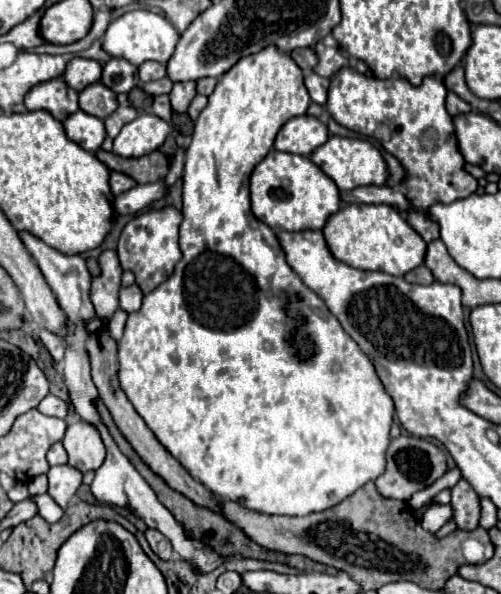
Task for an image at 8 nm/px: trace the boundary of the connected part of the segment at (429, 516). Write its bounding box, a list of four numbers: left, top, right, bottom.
[421,506,453,532]

